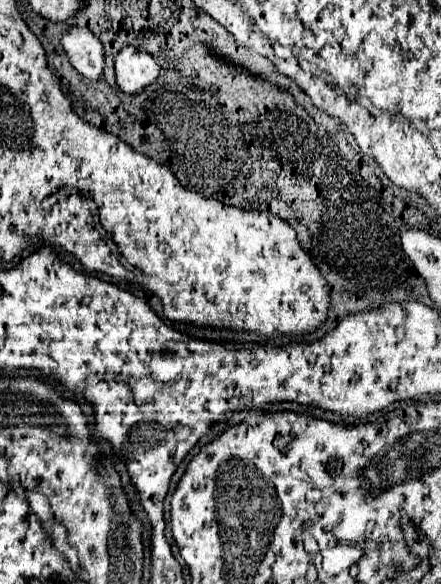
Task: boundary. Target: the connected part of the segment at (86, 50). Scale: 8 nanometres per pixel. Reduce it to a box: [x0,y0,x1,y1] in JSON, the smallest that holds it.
[62,27,104,79]

